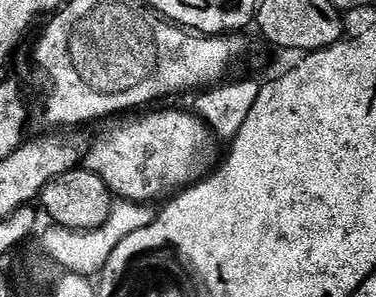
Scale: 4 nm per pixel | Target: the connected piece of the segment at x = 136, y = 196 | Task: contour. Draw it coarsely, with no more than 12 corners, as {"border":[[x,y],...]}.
{"border":[[189,109],[117,121],[83,156],[118,200],[153,205],[214,170]]}

